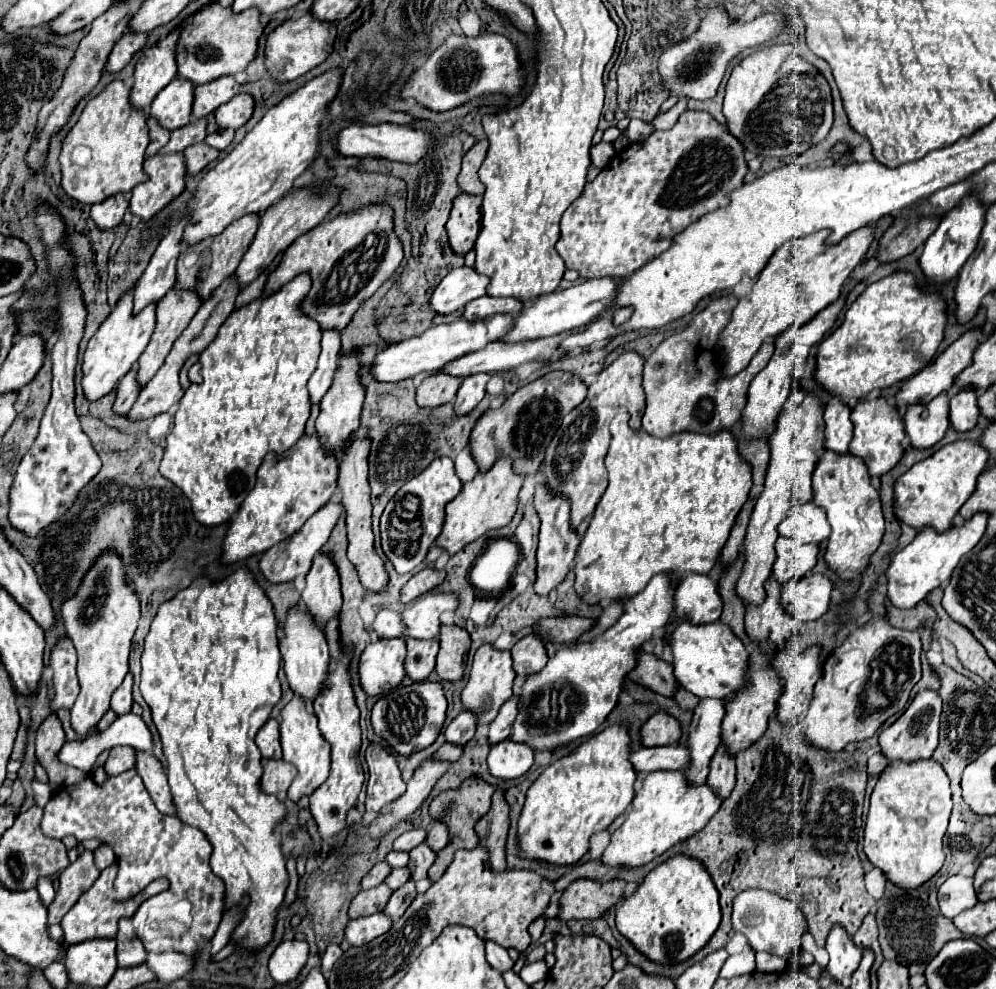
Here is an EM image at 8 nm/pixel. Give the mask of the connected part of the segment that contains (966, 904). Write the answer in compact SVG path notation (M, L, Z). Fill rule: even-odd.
M953 875L939 887L941 913L949 919L953 919L961 911L973 907L975 903L977 903L977 895L973 891L973 879L971 877Z

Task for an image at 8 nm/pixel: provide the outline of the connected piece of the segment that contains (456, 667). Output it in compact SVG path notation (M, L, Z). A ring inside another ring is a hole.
M441 625L435 671L445 681L459 681L465 669L465 653L471 645L469 633L457 625Z

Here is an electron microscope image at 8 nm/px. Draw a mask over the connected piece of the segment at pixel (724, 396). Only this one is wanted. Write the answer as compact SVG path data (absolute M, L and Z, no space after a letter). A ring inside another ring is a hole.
M725 295L721 299L715 299L709 303L709 307L705 311L701 311L699 315L695 315L695 319L691 321L691 325L677 335L671 335L669 339L665 339L653 353L651 357L645 361L643 367L643 389L647 395L647 409L643 415L643 431L653 435L653 437L661 437L667 439L673 433L681 433L681 431L693 431L693 433L717 433L723 429L731 429L739 417L741 411L747 403L747 389L749 383L753 381L753 377L767 365L767 361L773 355L773 345L765 343L757 355L751 359L751 363L737 375L723 379L717 369L719 369L719 359L717 359L717 337L723 331L723 327L729 323L731 319L731 311L737 305L737 297L735 295Z

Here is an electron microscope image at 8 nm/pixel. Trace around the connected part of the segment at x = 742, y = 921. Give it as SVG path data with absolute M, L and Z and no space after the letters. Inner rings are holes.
M747 889L735 897L733 931L741 931L749 939L753 951L765 951L777 957L793 957L801 949L801 937L807 933L807 921L791 901L769 891Z

